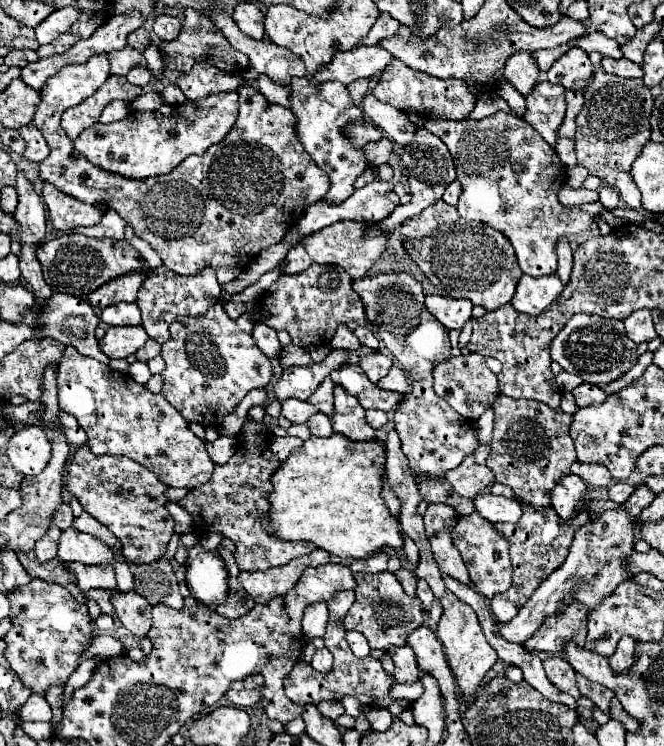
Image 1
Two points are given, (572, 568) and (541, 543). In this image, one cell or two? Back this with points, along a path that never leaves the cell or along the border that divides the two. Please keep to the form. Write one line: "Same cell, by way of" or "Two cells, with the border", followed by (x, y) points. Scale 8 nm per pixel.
Two cells, with the border (535, 589), (538, 589), (539, 585), (555, 569), (562, 566), (563, 561), (567, 558), (567, 553), (569, 553), (576, 530), (583, 526)

